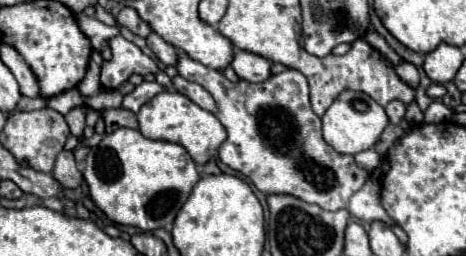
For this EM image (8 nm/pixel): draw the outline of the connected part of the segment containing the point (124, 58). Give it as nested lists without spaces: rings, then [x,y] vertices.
[[[121,34],[111,40],[111,52],[113,58],[103,62],[101,70],[101,86],[107,90],[119,88],[131,74],[157,74],[157,62],[141,52],[133,42],[125,40]]]

